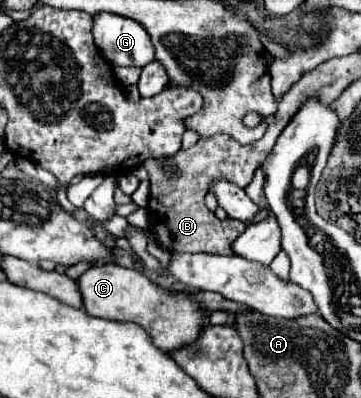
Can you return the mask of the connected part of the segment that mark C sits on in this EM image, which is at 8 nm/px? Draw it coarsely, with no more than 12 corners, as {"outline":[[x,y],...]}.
{"outline":[[117,263],[77,279],[83,309],[137,323],[167,353],[195,343],[207,311]]}

